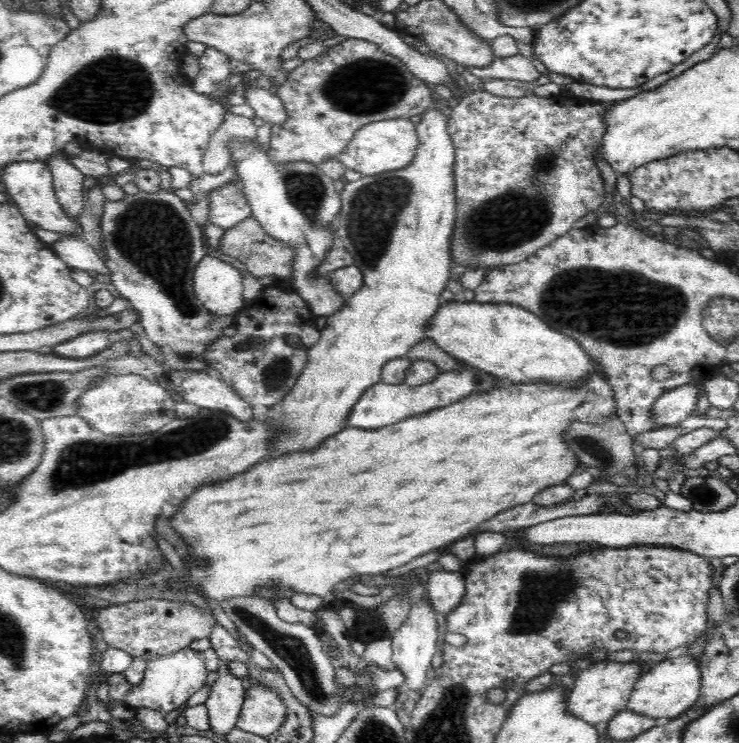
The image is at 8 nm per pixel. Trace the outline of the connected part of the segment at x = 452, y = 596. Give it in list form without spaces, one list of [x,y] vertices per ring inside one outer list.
[[[431,567],[427,574],[425,592],[432,608],[442,616],[448,616],[466,592],[463,573],[436,571],[436,567],[432,571]]]

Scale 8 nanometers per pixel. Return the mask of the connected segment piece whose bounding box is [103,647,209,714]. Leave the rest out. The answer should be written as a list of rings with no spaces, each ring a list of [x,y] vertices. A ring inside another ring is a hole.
[[[188,647],[178,650],[178,652],[173,652],[168,656],[160,656],[156,660],[151,660],[147,664],[138,686],[129,684],[127,673],[103,674],[103,681],[109,685],[110,700],[120,700],[121,704],[125,704],[134,710],[138,707],[146,707],[165,714],[178,708],[194,692],[198,692],[204,686],[208,672],[202,653],[192,649],[192,647]]]

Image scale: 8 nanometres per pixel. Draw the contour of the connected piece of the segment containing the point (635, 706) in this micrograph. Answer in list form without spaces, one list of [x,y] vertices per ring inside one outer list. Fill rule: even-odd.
[[[676,652],[656,666],[644,670],[635,682],[627,708],[662,722],[686,712],[692,704],[696,704],[700,692],[702,692],[702,684],[700,684],[698,660],[693,655]]]

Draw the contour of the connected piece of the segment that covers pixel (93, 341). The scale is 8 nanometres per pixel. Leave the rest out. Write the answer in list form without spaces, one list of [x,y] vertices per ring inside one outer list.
[[[92,329],[83,335],[53,346],[52,353],[68,359],[87,359],[110,346],[110,334],[106,329]]]

